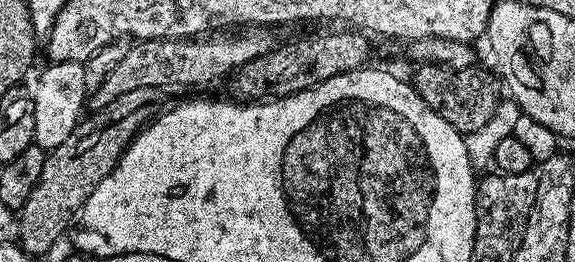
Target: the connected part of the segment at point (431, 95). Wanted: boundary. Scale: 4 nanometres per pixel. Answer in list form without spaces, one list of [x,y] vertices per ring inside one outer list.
[[[437,63],[419,65],[416,68],[415,79],[413,78],[415,92],[437,114],[445,117],[445,121],[449,121],[453,129],[457,129],[460,133],[475,131],[481,129],[493,117],[501,98],[501,83],[494,70],[482,71],[478,65],[456,69]]]

